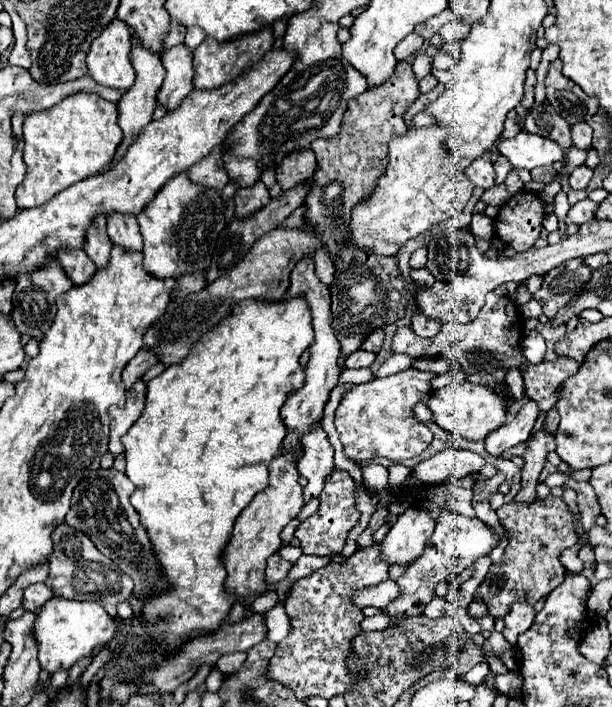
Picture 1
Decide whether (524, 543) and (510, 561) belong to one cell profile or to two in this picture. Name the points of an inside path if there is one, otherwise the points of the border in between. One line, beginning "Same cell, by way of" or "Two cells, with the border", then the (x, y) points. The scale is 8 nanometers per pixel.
Same cell, by way of (516, 551)

